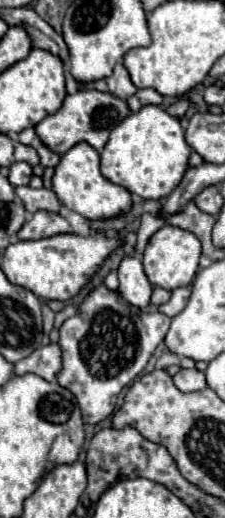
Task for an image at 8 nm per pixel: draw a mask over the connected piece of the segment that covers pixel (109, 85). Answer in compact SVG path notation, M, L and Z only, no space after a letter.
M123 63L115 65L115 71L111 77L107 79L101 79L101 81L95 81L95 83L87 83L83 85L85 89L97 89L97 91L105 91L105 93L111 93L119 99L127 99L131 95L135 95L137 87L131 83L131 77L129 77L129 71L125 69Z

